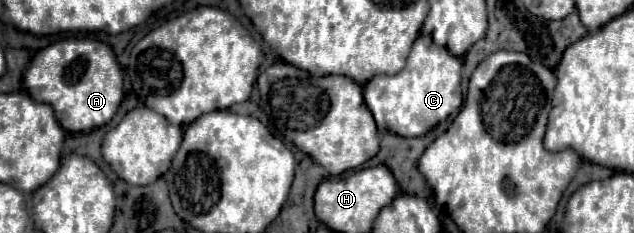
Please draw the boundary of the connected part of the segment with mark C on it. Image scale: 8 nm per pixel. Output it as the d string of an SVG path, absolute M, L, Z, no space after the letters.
M419 35L407 57L407 67L397 75L373 77L363 93L379 131L421 137L461 107L461 59L453 57L445 47L435 45L429 35Z

